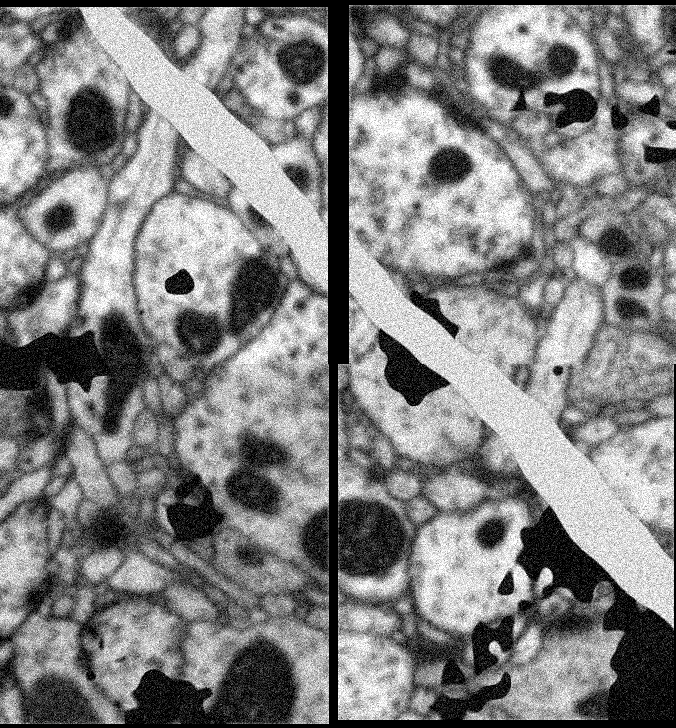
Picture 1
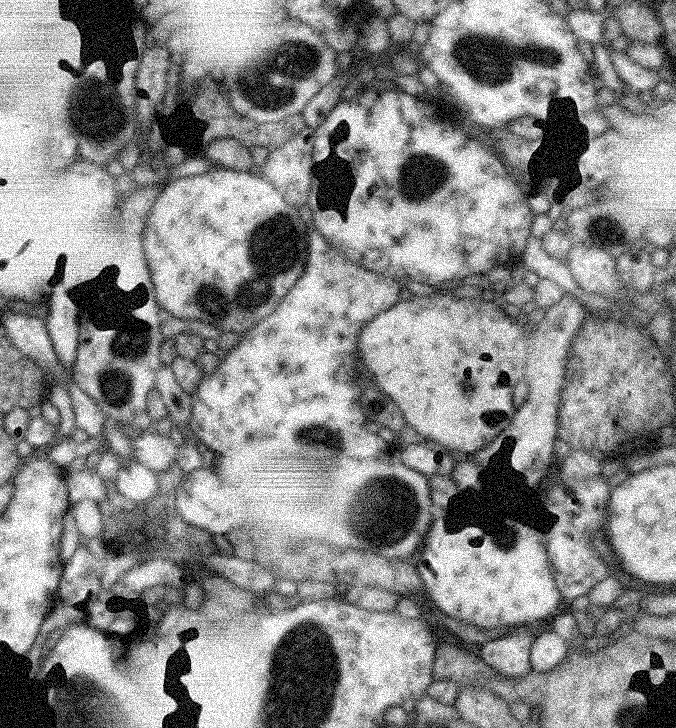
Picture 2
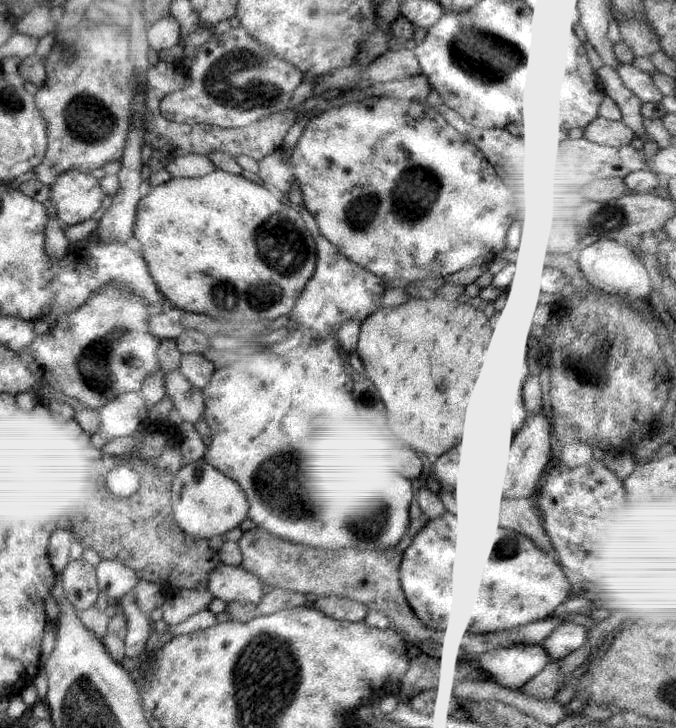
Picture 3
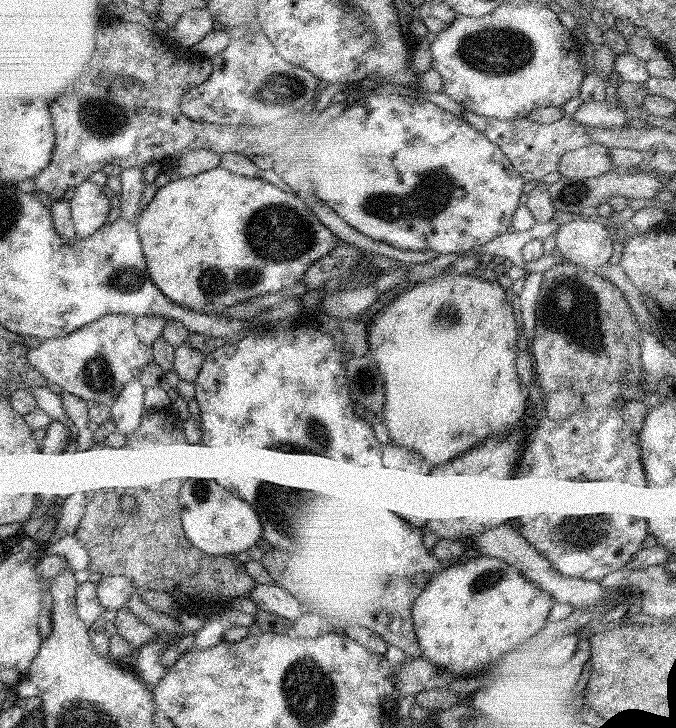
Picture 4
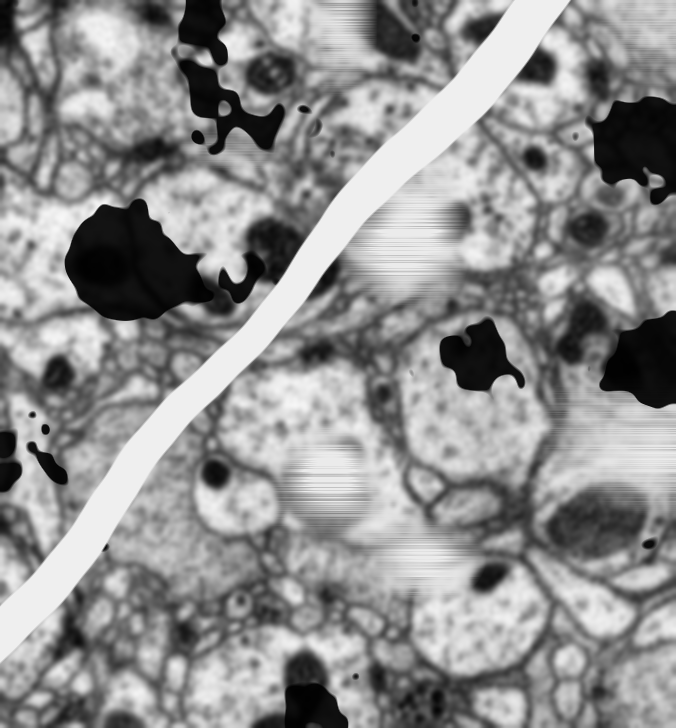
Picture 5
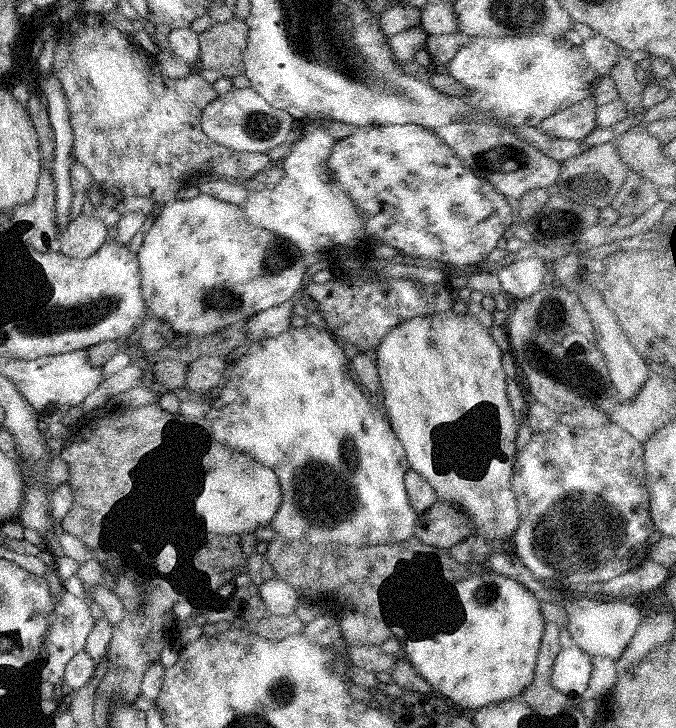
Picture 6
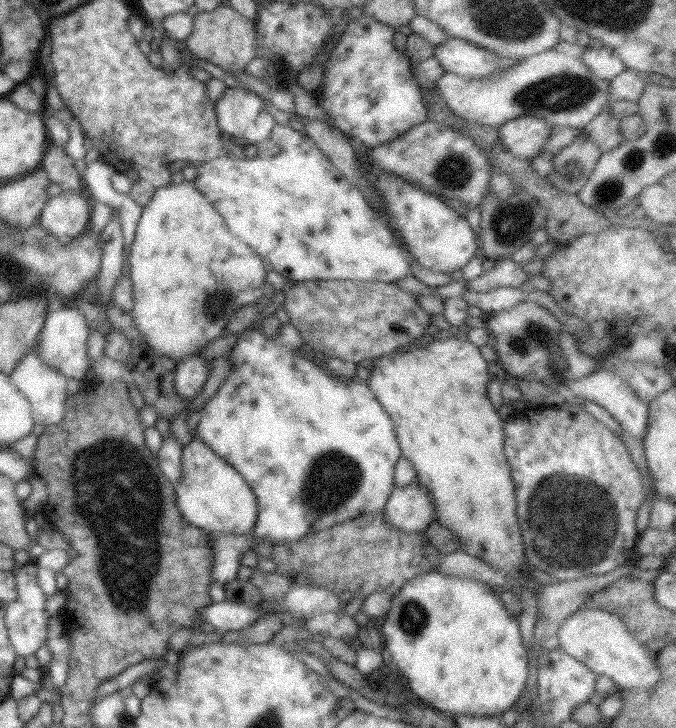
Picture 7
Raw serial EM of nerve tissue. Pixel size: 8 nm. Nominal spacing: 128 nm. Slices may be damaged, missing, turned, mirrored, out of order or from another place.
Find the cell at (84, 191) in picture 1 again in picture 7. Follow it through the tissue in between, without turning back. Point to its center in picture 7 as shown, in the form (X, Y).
(66, 217)

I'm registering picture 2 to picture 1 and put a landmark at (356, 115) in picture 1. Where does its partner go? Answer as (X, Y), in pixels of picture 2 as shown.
(333, 116)

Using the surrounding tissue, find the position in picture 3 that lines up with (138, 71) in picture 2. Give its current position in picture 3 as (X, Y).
(127, 75)

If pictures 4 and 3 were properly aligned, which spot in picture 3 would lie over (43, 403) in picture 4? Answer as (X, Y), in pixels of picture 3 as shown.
(20, 400)

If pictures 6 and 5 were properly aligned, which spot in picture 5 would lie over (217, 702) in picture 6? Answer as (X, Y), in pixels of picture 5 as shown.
(244, 703)

